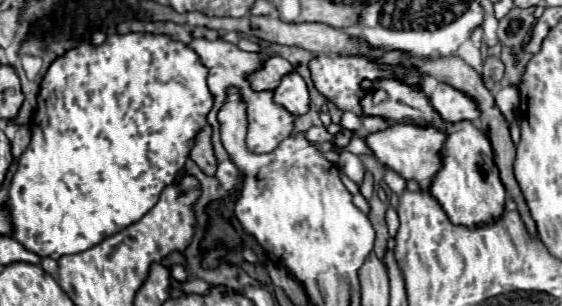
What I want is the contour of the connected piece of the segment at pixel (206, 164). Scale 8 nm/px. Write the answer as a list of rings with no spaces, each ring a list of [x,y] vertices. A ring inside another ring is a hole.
[[[205,125],[203,131],[201,131],[201,135],[197,135],[197,143],[195,143],[193,151],[191,151],[191,159],[199,165],[199,169],[205,175],[215,177],[217,159],[215,159],[213,147],[211,147],[211,125]]]

